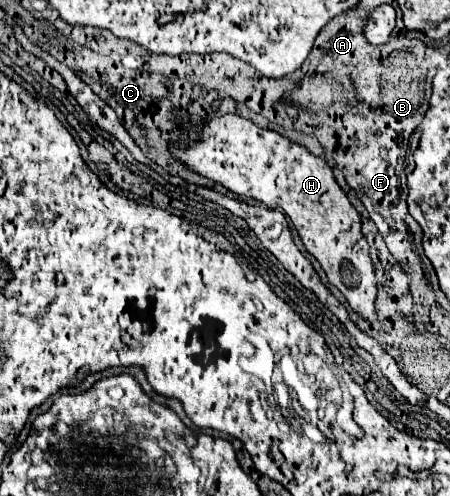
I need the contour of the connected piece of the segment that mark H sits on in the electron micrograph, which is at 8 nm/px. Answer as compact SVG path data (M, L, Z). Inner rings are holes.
M235 114L203 120L199 138L189 138L189 148L177 148L173 152L189 168L231 192L255 198L267 208L281 208L299 232L307 252L317 258L329 282L345 294L351 308L365 318L375 312L375 272L369 246L363 238L361 218L335 182L325 160L309 154L307 148L279 132L259 128Z

